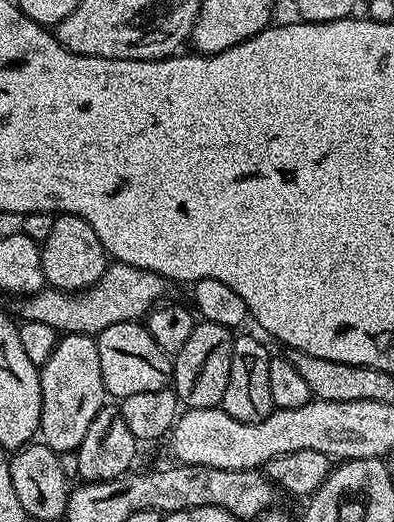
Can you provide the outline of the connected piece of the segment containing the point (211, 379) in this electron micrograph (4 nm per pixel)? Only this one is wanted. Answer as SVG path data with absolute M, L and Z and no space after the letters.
M201 320L194 325L191 337L173 358L173 381L171 389L177 394L177 401L190 410L212 410L220 407L223 392L227 392L227 376L231 376L231 356L233 355L234 331L223 324L211 324Z

